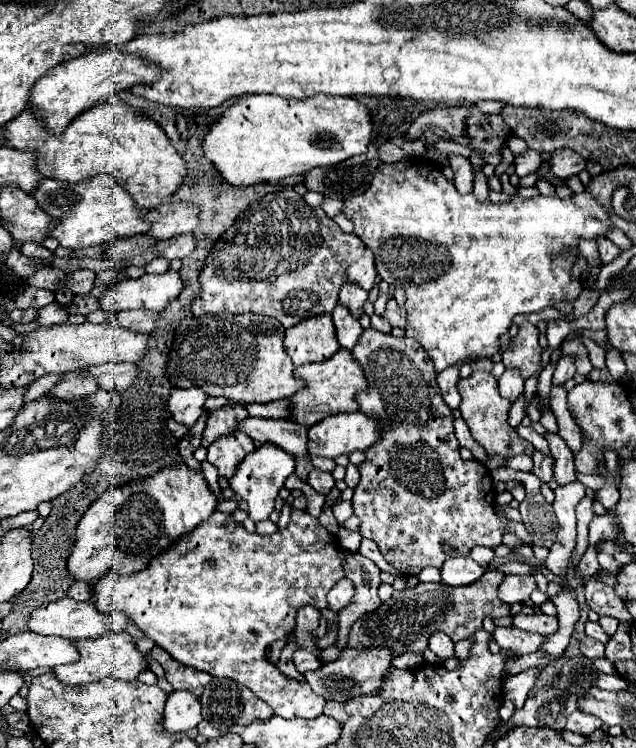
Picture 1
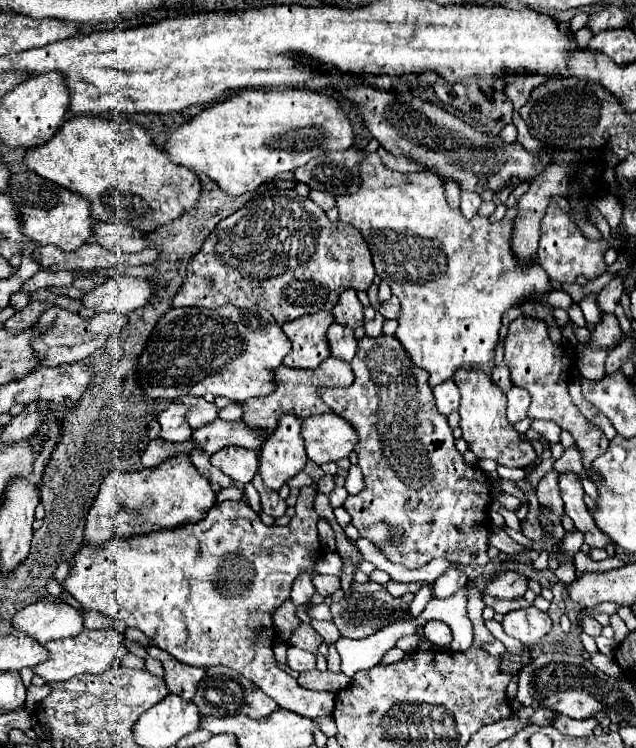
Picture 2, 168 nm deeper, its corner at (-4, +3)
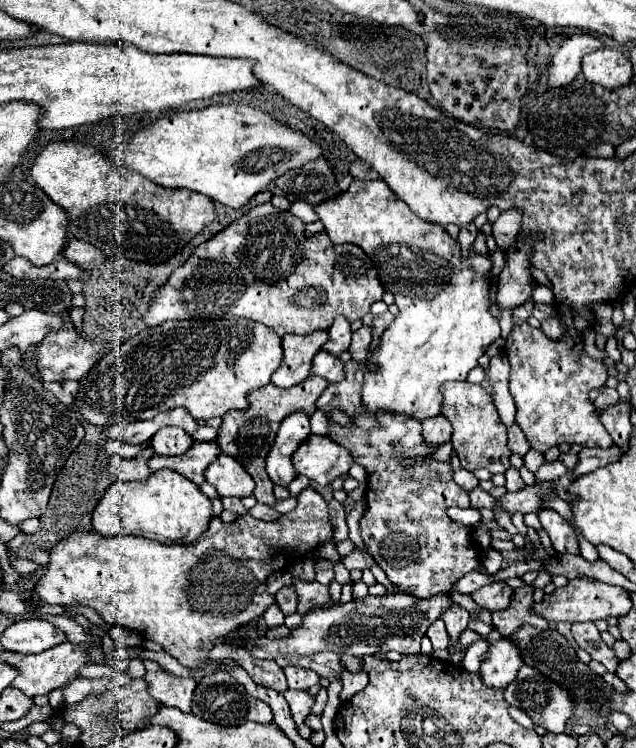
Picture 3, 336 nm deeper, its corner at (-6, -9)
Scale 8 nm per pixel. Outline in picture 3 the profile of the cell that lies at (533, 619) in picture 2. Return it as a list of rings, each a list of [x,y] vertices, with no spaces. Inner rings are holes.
[[[502,638],[490,644],[486,656],[482,658],[480,676],[488,688],[498,690],[506,688],[506,684],[510,684],[516,678],[516,670],[520,666],[522,666],[520,652],[514,648],[514,644],[510,644],[510,640]]]

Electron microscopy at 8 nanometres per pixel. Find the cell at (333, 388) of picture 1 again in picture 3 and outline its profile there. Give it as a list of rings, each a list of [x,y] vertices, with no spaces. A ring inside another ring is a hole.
[[[310,376],[306,382],[300,382],[298,386],[292,388],[278,388],[274,384],[268,384],[264,388],[258,388],[254,392],[248,392],[248,408],[246,410],[234,410],[222,416],[222,426],[218,428],[218,438],[216,444],[220,446],[220,450],[232,458],[236,458],[244,470],[254,478],[256,488],[254,488],[254,496],[258,502],[270,504],[276,500],[272,494],[272,480],[268,478],[266,470],[264,470],[264,458],[270,450],[270,444],[274,442],[274,436],[278,432],[276,426],[280,426],[280,422],[294,414],[294,412],[306,412],[306,414],[314,414],[316,410],[316,400],[318,396],[324,392],[324,388],[330,382],[326,380],[318,380],[318,376]]]

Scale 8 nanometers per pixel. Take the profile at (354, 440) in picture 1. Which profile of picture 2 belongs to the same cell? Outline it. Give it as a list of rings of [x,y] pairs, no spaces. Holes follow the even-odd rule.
[[[318,414],[302,422],[306,454],[316,464],[346,458],[358,444],[354,426],[338,414]]]

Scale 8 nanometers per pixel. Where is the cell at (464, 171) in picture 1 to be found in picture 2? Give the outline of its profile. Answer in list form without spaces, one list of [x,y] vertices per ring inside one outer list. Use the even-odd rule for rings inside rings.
[[[462,190],[460,192],[460,210],[464,212],[464,216],[474,214],[482,204],[480,192],[470,192],[470,190]]]

